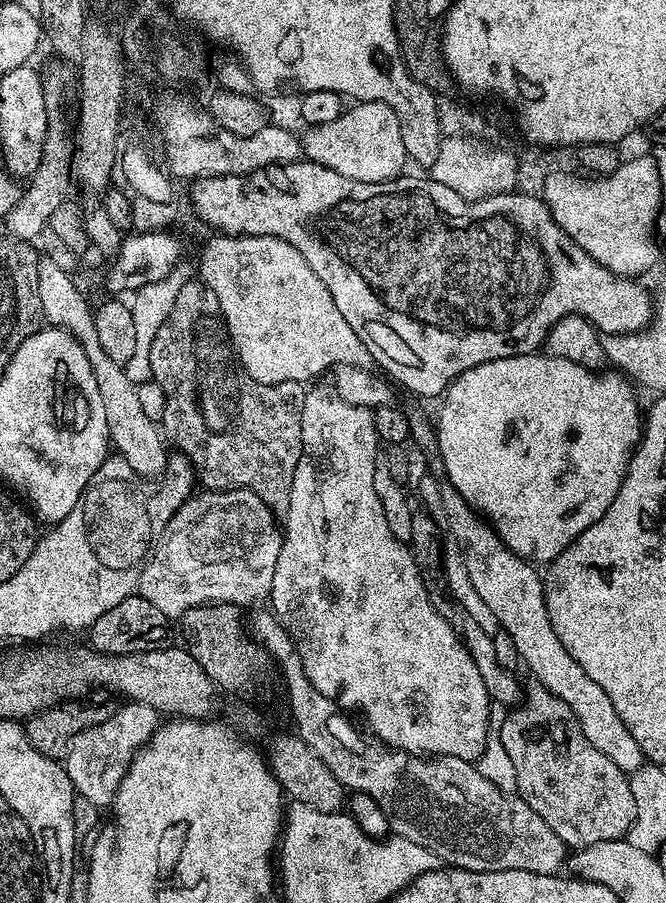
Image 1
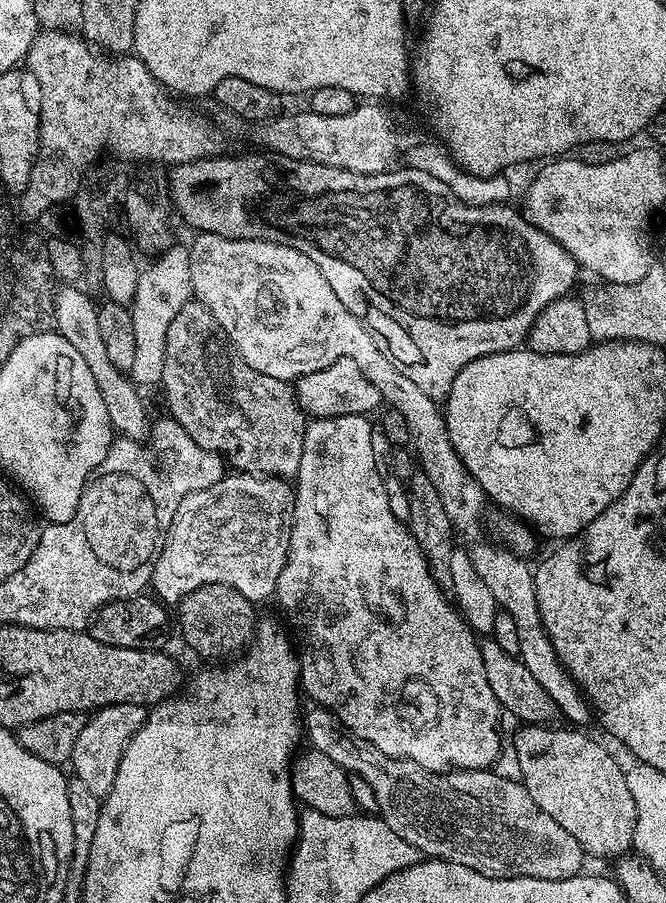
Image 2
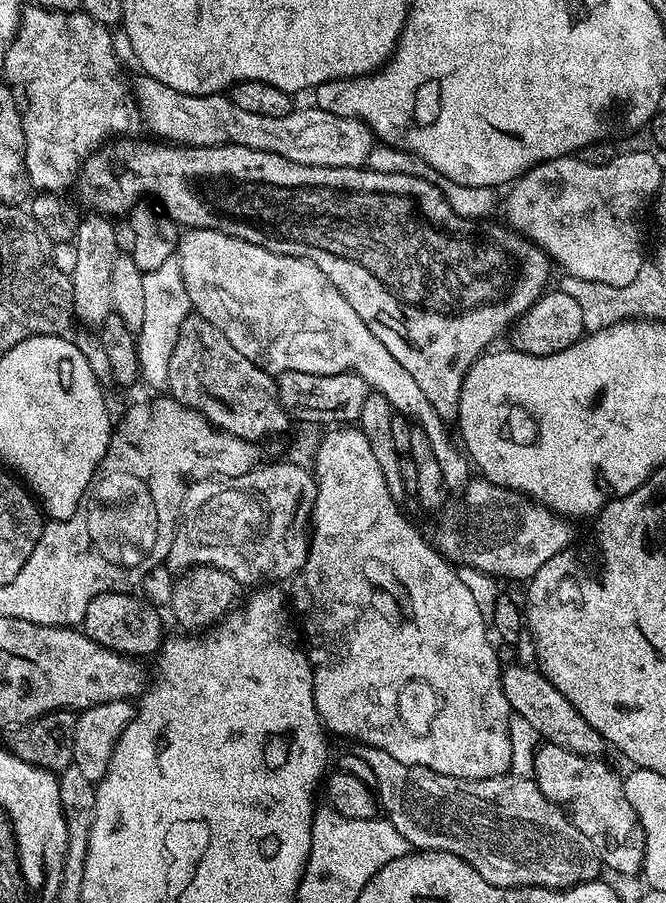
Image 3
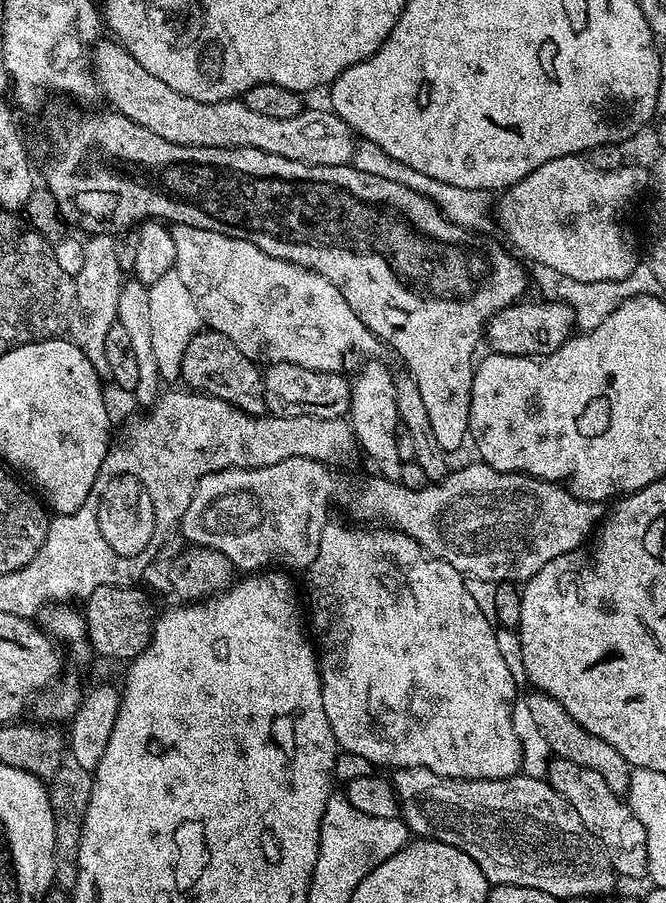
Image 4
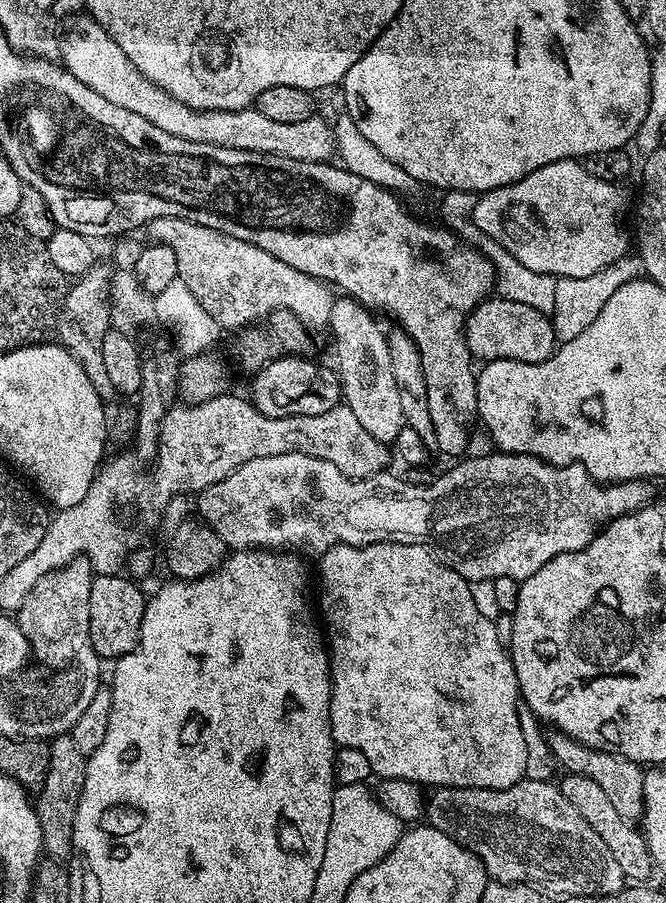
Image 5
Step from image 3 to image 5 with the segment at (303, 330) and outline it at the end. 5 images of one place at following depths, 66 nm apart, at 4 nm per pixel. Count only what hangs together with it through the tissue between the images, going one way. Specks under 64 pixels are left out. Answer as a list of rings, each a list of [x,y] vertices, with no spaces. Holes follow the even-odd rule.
[[[163,216],[154,218],[146,226],[151,239],[157,244],[170,246],[178,260],[178,279],[202,302],[206,314],[214,318],[221,329],[239,330],[263,321],[265,316],[286,310],[303,322],[305,329],[328,328],[328,319],[334,299],[329,285],[301,272],[296,272],[286,262],[266,254],[257,244],[230,238],[210,226],[198,226],[186,218]]]

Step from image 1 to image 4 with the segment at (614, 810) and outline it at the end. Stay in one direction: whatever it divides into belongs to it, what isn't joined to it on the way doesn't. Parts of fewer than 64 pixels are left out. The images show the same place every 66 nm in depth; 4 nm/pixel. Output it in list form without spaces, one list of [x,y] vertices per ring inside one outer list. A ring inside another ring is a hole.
[[[559,758],[551,761],[546,779],[554,790],[558,790],[558,794],[566,798],[566,802],[570,802],[586,830],[602,845],[617,877],[643,881],[648,875],[646,829],[622,799],[621,793],[610,790],[598,770]]]

